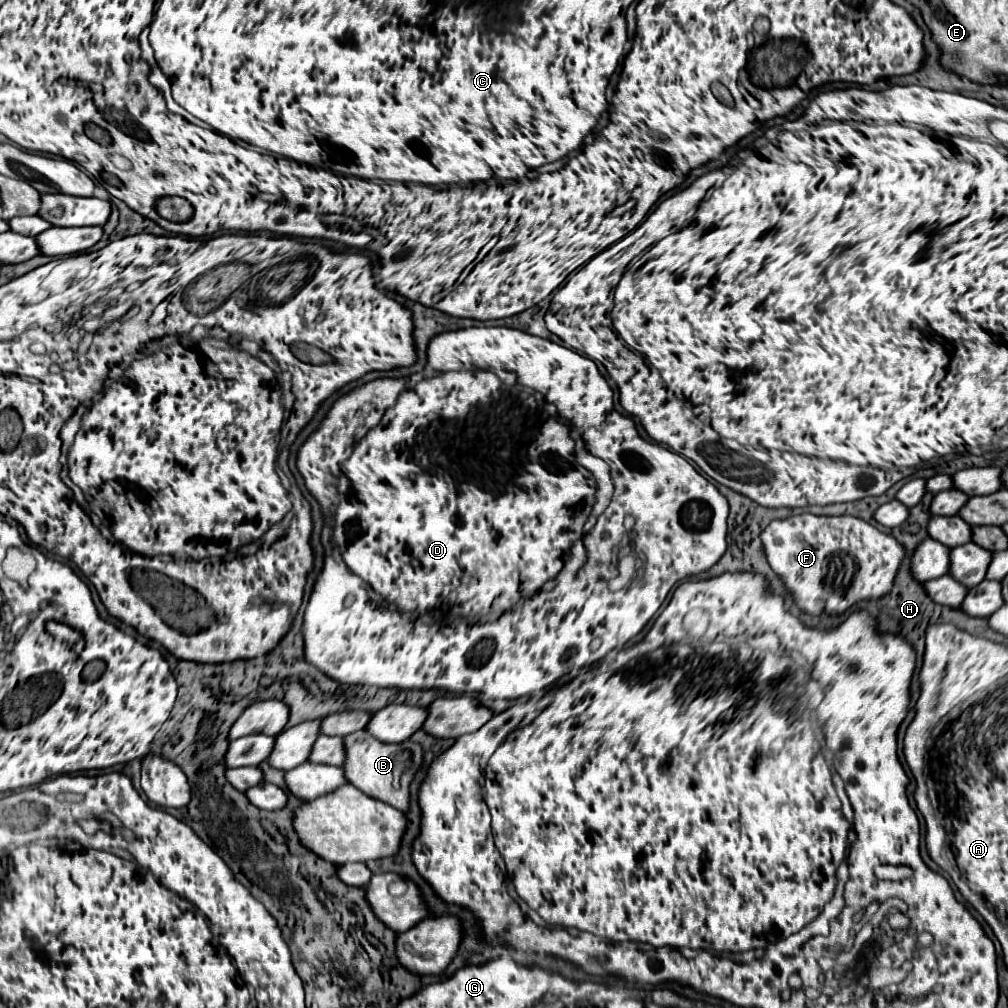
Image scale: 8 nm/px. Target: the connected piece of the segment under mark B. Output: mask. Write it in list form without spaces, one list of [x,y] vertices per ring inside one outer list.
[[[355,731],[353,735],[343,737],[343,747],[345,747],[345,763],[341,769],[345,773],[347,783],[357,787],[365,795],[389,803],[391,807],[405,813],[409,807],[409,783],[423,763],[421,745],[413,741],[381,743],[367,731]]]

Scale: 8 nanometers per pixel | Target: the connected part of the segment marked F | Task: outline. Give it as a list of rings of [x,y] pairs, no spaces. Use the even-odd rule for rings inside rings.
[[[803,513],[783,521],[773,521],[761,533],[761,541],[771,569],[783,579],[795,605],[811,615],[823,611],[835,615],[859,601],[883,597],[891,591],[893,575],[905,557],[903,547],[891,535],[885,535],[867,521],[849,515],[817,517]]]

